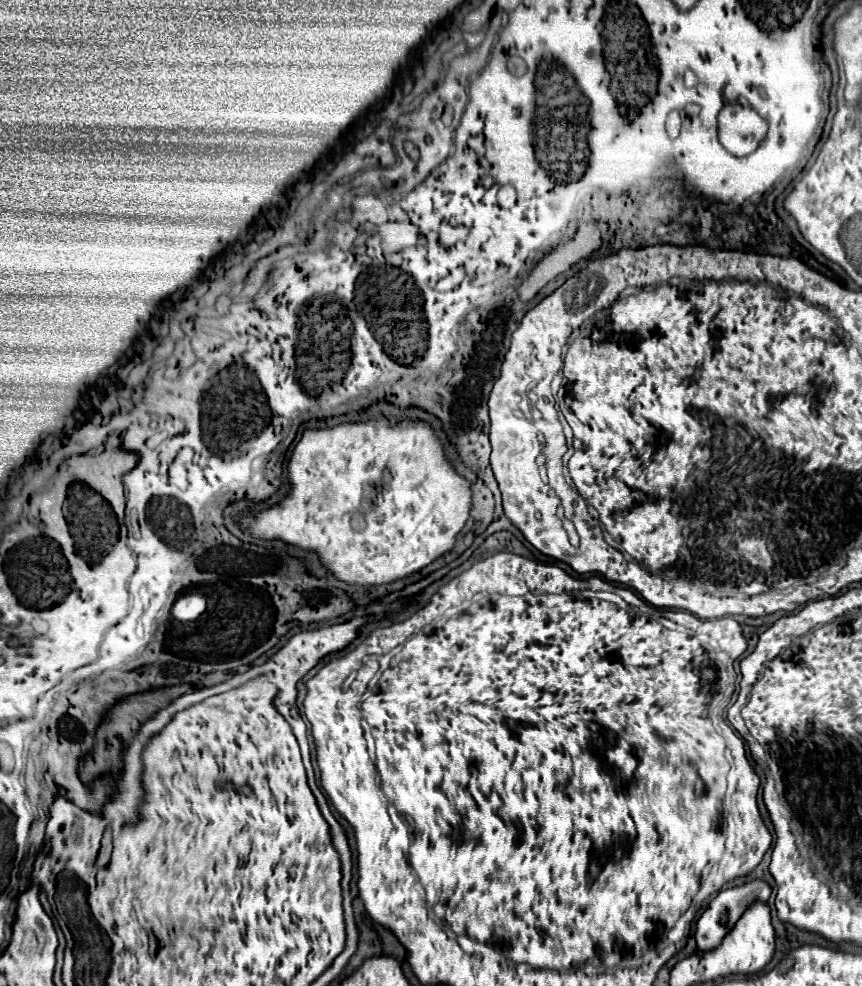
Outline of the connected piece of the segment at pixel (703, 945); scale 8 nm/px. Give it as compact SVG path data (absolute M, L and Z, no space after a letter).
M752 880L746 882L746 886L736 886L720 892L696 922L698 950L714 950L722 942L722 938L734 928L748 904L768 902L770 892L772 890L764 880Z

